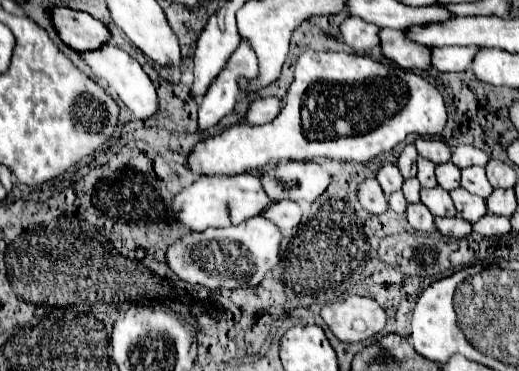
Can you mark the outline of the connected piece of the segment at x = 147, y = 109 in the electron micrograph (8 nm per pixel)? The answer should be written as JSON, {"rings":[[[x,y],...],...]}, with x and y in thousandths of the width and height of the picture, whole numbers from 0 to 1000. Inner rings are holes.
{"rings":[[[202,121],[198,132],[187,137],[168,137],[156,143],[156,154],[168,164],[168,175],[179,186],[179,197],[218,245],[225,251],[225,261],[256,299],[260,321],[283,326],[291,321],[303,299],[306,299],[306,261],[303,261],[303,240],[291,224],[291,213],[283,208],[283,197],[276,191],[276,181],[268,175],[268,164],[260,154],[252,154],[245,137],[222,127],[222,121]]]}

